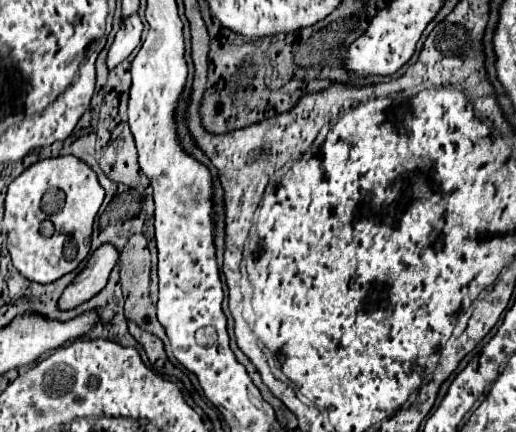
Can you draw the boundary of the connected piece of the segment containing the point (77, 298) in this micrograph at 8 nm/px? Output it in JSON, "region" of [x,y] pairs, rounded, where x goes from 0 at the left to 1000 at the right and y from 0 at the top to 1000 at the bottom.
{"region":[[[215,567],[192,572],[180,586],[180,595],[172,600],[169,618],[122,674],[122,683],[114,688],[110,711],[118,720],[134,720],[134,715],[153,711],[157,701],[180,692],[207,660],[211,632],[223,618],[227,600],[231,600],[231,581],[223,572],[215,572]]]}

